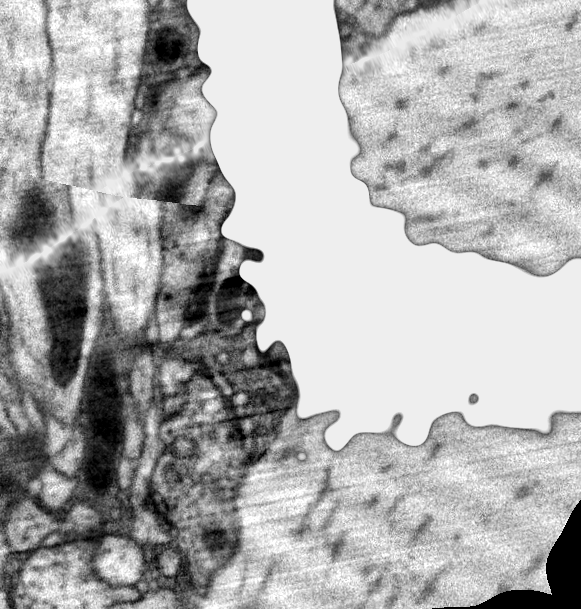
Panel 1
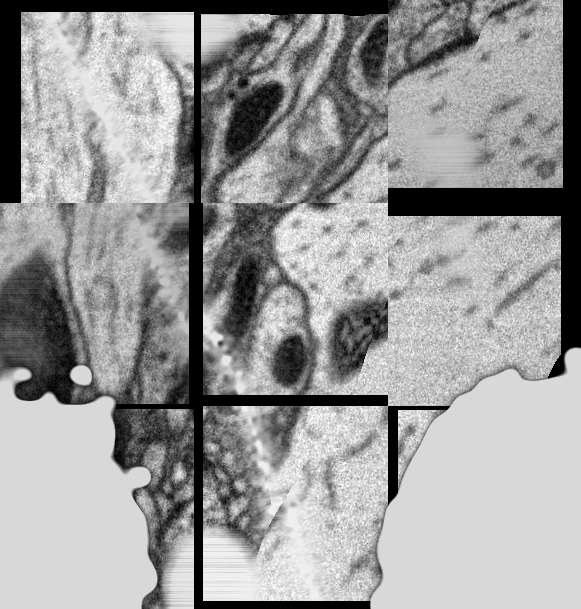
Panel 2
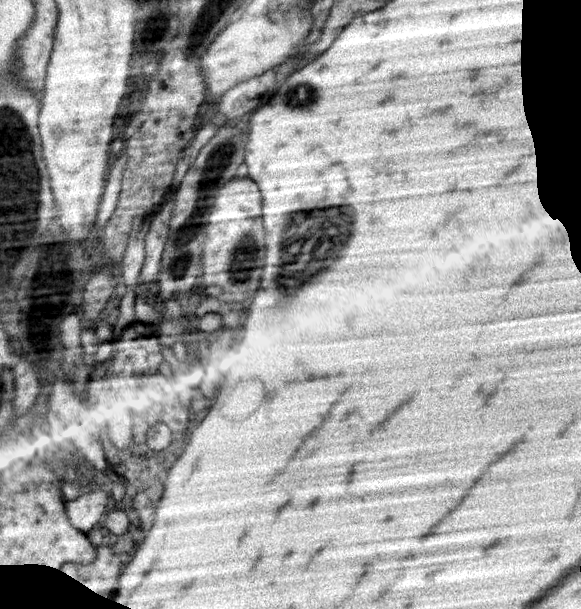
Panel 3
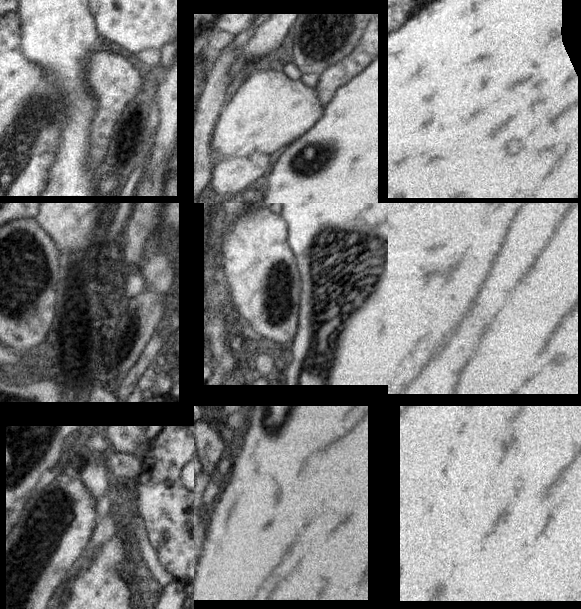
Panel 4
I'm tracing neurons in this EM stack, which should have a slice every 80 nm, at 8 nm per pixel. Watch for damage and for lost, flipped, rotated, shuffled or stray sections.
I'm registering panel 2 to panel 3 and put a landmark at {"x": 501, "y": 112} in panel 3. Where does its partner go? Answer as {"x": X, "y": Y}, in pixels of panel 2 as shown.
{"x": 519, "y": 168}

